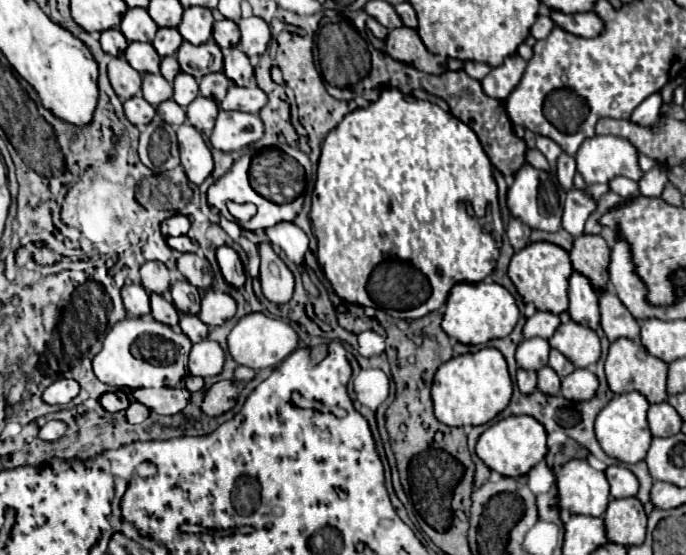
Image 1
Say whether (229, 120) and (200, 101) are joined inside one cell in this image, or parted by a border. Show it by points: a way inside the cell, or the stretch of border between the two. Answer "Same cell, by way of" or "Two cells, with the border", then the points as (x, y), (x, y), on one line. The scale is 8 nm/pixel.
Two cells, with the border (208, 137), (213, 132), (215, 121), (217, 120), (217, 115), (220, 110)

